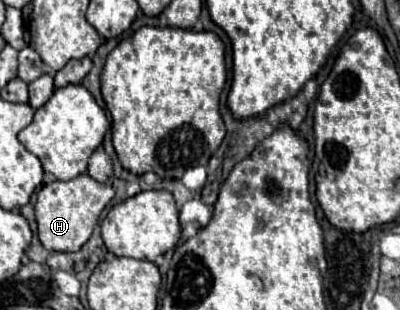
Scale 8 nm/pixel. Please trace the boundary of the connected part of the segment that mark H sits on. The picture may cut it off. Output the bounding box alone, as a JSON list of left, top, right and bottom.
[35,173,115,251]

